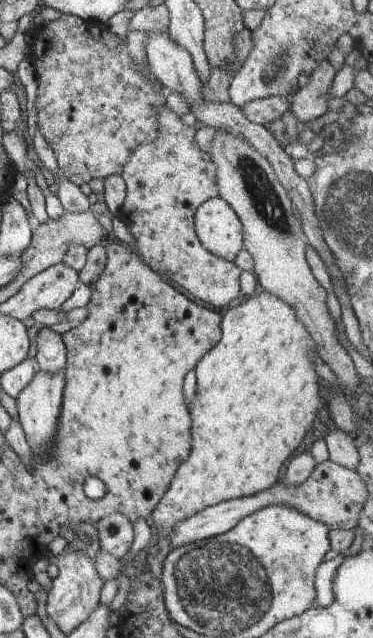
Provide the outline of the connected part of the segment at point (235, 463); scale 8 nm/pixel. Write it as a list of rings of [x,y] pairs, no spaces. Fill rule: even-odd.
[[[257,288],[252,295],[241,297],[241,303],[237,305],[230,304],[230,307],[220,316],[219,331],[220,337],[217,344],[195,365],[195,395],[188,403],[188,413],[191,419],[190,437],[191,448],[187,459],[177,467],[175,474],[167,487],[163,497],[159,499],[152,512],[153,527],[157,530],[158,537],[171,537],[173,525],[183,521],[185,517],[191,517],[207,507],[219,504],[221,502],[251,496],[258,492],[271,488],[277,481],[281,465],[291,457],[291,453],[297,449],[302,442],[303,436],[312,426],[315,415],[321,408],[320,395],[318,391],[319,377],[315,372],[315,361],[317,358],[317,345],[309,331],[305,329],[303,323],[295,317],[293,309],[285,301],[266,293],[264,290]]]

